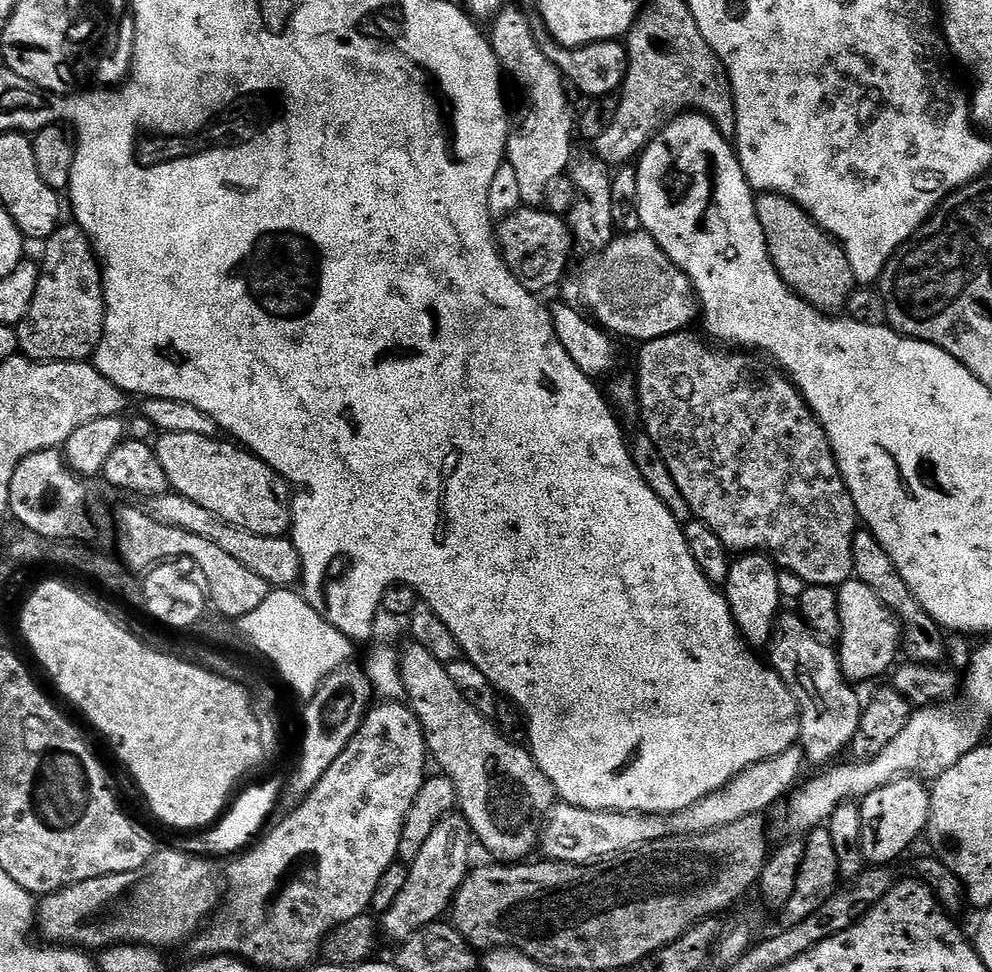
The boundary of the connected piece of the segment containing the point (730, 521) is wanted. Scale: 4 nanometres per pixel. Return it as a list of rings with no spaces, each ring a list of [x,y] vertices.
[[[685,330],[662,338],[643,341],[639,345],[640,357],[636,360],[634,379],[638,397],[638,413],[640,412],[641,418],[644,419],[643,431],[654,442],[654,446],[658,446],[658,454],[662,454],[670,475],[678,485],[678,490],[682,490],[682,498],[690,502],[693,517],[702,521],[706,526],[710,526],[714,534],[718,534],[718,542],[726,546],[729,554],[767,554],[777,569],[790,574],[798,574],[798,578],[802,578],[805,585],[817,584],[839,588],[841,584],[853,579],[852,543],[854,534],[858,531],[858,517],[846,482],[838,470],[838,462],[832,453],[826,430],[822,430],[812,408],[801,398],[800,391],[793,386],[791,380],[783,372],[772,366],[760,368],[755,355],[713,346],[707,339],[699,340],[690,333],[691,331]]]

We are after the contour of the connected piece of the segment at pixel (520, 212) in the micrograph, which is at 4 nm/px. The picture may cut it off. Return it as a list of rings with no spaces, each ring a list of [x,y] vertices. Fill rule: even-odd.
[[[521,206],[499,221],[494,239],[510,274],[518,278],[527,292],[541,294],[565,279],[564,271],[568,268],[568,259],[572,256],[572,248],[574,249],[572,232],[565,217],[556,216],[540,206]]]

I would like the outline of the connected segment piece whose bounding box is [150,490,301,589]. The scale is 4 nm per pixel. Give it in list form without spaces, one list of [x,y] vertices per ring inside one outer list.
[[[169,490],[165,496],[154,496],[150,500],[152,517],[166,526],[174,526],[178,530],[186,530],[186,534],[198,534],[198,538],[206,538],[214,542],[219,549],[230,554],[235,561],[253,571],[258,578],[265,580],[273,589],[288,588],[301,579],[300,555],[291,539],[284,536],[259,536],[250,534],[233,524],[220,520],[210,510],[198,506],[198,502],[190,502],[190,498],[182,498],[182,494]]]

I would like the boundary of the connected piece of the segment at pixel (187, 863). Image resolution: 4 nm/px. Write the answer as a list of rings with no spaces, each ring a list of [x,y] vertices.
[[[178,848],[161,849],[146,866],[136,871],[102,875],[75,883],[39,901],[38,932],[48,939],[45,941],[60,946],[75,946],[81,950],[103,950],[118,944],[139,944],[157,950],[172,948],[175,944],[187,945],[222,903],[222,880],[216,877],[216,868],[211,862],[211,859]]]

